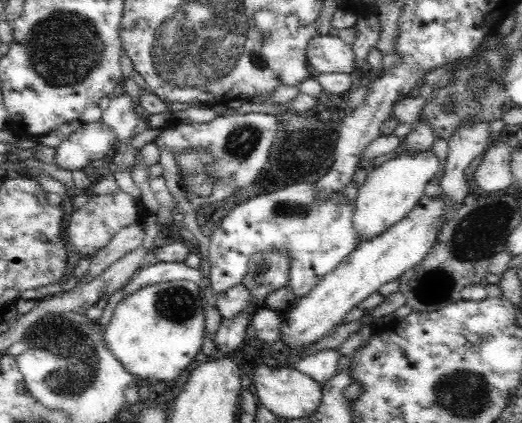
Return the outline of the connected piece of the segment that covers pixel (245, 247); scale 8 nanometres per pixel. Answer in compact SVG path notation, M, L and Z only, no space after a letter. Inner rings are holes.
M301 182L271 194L255 196L235 206L211 233L209 276L203 276L200 268L191 268L186 263L149 261L125 286L125 294L147 284L187 280L195 283L201 294L209 288L218 297L242 283L251 256L258 252L279 251L289 261L289 276L283 289L291 291L298 300L309 294L361 242L353 224L354 208L354 200L346 200L342 190L322 194L316 190L315 182ZM205 277L209 278L209 285L203 282Z

